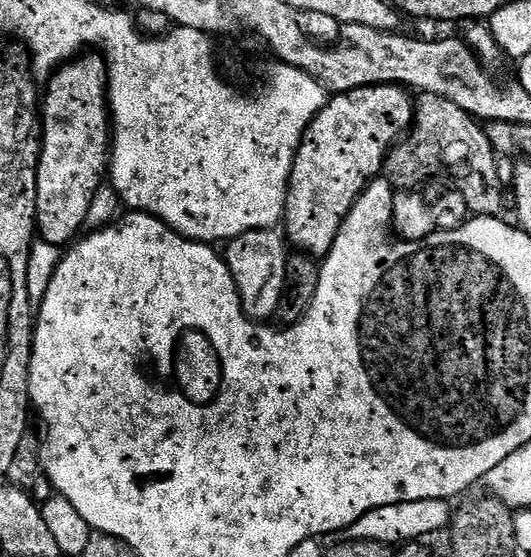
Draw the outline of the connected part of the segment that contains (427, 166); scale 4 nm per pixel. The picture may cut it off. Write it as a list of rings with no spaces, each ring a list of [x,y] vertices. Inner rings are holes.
[[[420,93],[414,101],[410,132],[388,150],[382,176],[392,184],[393,190],[412,191],[431,177],[450,179],[452,163],[456,169],[462,169],[464,165],[470,167],[490,157],[498,157],[498,154],[488,139],[485,126],[477,118],[442,95]]]

